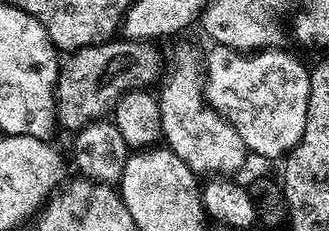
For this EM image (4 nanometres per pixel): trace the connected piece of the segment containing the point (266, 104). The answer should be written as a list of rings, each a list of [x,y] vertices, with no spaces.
[[[219,46],[213,47],[213,52],[206,56],[207,67],[207,101],[210,105],[234,126],[234,130],[238,130],[238,134],[242,138],[244,147],[249,153],[260,156],[280,156],[292,151],[293,146],[300,143],[302,134],[306,130],[306,114],[308,113],[308,99],[310,98],[310,72],[300,60],[295,60],[288,52],[276,52],[277,50],[260,50],[255,54],[245,54],[243,51],[234,48],[222,48]]]

